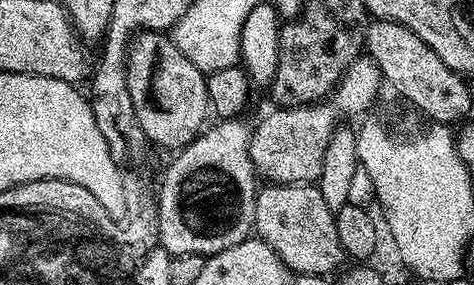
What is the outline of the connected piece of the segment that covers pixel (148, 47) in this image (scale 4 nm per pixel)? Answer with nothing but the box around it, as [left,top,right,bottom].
[126,31,209,150]

